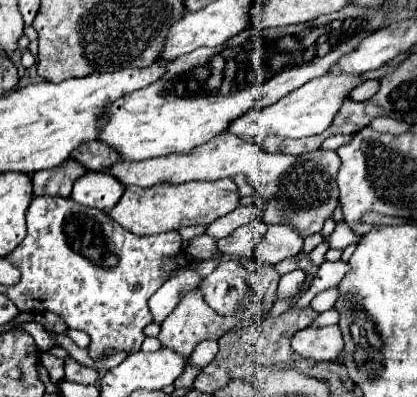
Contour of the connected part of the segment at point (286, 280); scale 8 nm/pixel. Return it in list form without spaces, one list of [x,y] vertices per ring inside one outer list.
[[[300,269],[282,275],[280,285],[278,285],[278,299],[294,297],[294,295],[300,291],[302,283],[304,283],[304,271],[300,271]]]

